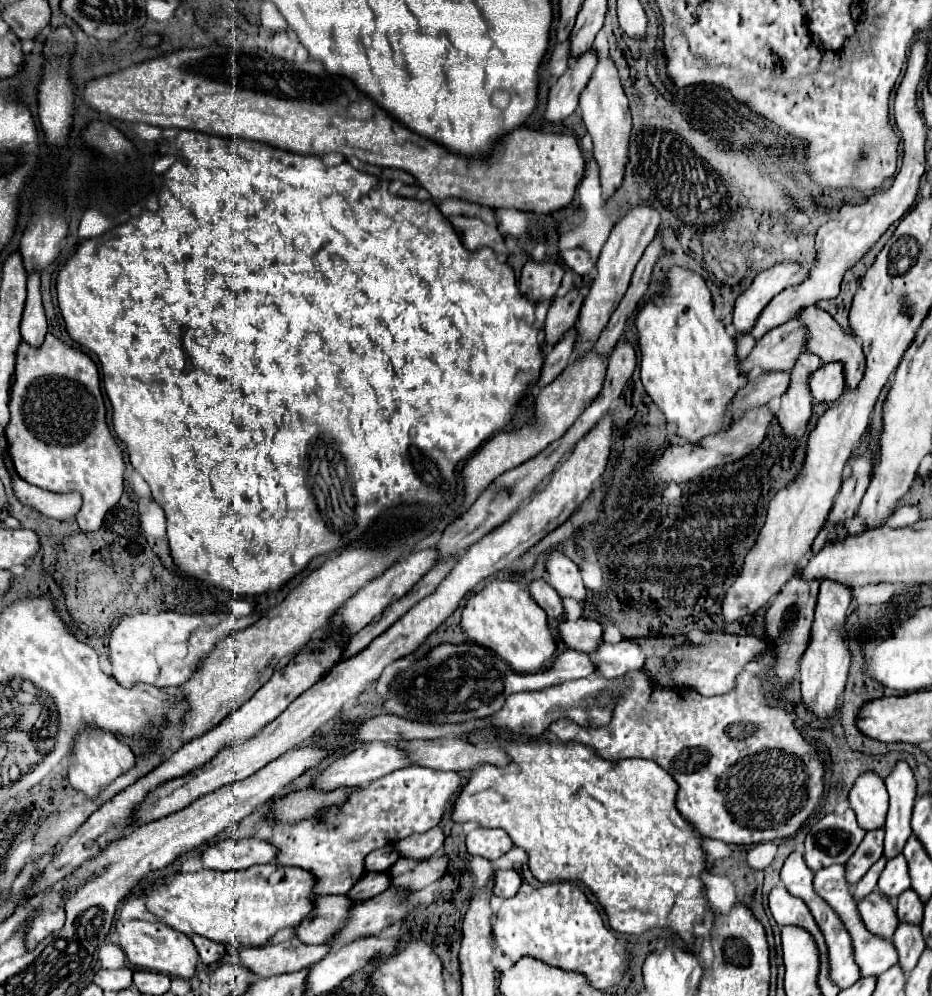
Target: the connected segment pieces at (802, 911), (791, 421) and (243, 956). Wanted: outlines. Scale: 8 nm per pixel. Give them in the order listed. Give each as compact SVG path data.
M782 884L776 886L772 892L770 892L770 912L774 916L774 920L780 924L780 926L800 926L804 928L806 932L812 934L818 950L822 950L824 946L824 938L822 938L822 932L818 932L818 924L814 922L808 906L800 900L800 898L794 898Z
M802 352L790 370L790 384L788 390L782 394L780 410L778 410L778 422L786 436L796 436L808 428L808 420L812 416L812 404L810 388L806 386L808 374L818 370L820 358L810 352Z
M298 938L282 944L266 944L256 948L242 948L238 952L238 964L248 968L260 978L300 972L310 968L328 954L328 946L308 946Z

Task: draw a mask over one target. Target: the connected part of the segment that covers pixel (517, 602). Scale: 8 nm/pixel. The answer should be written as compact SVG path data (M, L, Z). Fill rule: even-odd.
M492 580L482 590L474 592L462 610L462 626L474 642L494 650L516 672L528 674L532 670L544 670L550 666L556 652L546 612L534 602L526 588L512 580Z

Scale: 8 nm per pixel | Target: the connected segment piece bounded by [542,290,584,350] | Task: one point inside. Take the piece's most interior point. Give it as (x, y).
(563, 313)

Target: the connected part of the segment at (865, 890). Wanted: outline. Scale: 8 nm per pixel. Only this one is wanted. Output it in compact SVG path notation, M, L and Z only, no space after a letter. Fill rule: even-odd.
M880 858L880 860L866 872L866 876L856 884L856 888L854 888L854 900L856 900L856 902L860 902L862 898L866 898L866 894L870 894L870 892L876 888L878 876L880 876L880 872L884 870L884 866L886 866L886 860Z

